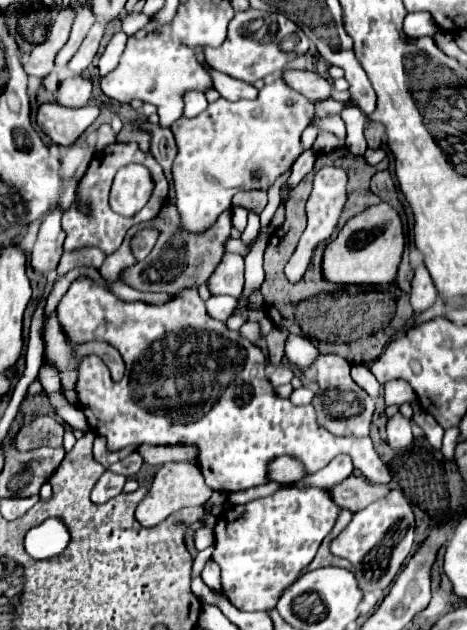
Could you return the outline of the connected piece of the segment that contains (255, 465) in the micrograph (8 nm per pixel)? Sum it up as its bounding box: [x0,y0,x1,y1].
[56,278,390,494]

